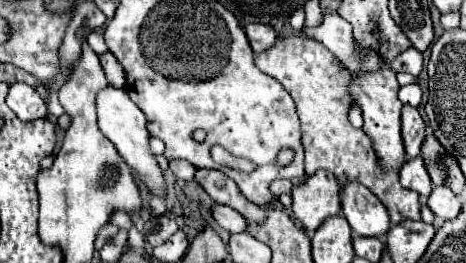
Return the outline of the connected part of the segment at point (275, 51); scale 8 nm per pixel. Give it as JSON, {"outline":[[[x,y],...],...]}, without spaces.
{"outline":[[[287,36],[275,42],[267,52],[257,54],[255,66],[277,78],[283,88],[291,94],[297,116],[301,122],[301,144],[305,148],[305,174],[311,176],[319,168],[325,168],[335,174],[339,186],[349,182],[359,182],[367,186],[389,210],[391,224],[399,224],[401,220],[421,220],[421,204],[419,194],[403,188],[399,184],[399,168],[387,170],[379,164],[375,156],[371,138],[351,126],[347,114],[351,108],[351,96],[347,84],[351,82],[349,72],[337,64],[335,56],[323,48],[317,40],[305,36]]]}

